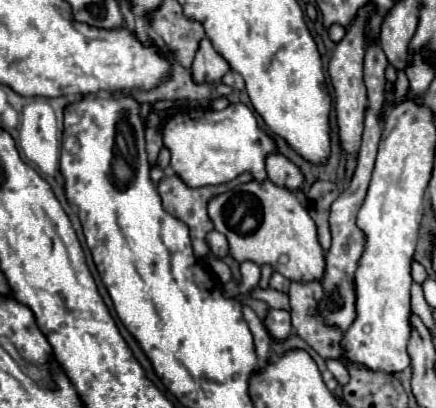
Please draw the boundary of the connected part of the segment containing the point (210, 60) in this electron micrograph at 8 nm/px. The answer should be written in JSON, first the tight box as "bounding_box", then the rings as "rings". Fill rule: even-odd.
{"bounding_box":[191,38,229,84],"rings":[[[203,38],[201,46],[199,46],[199,52],[197,52],[197,56],[193,60],[193,66],[191,66],[193,82],[213,84],[213,82],[219,82],[227,72],[229,72],[229,66],[223,60],[223,56],[217,54],[217,50],[209,42],[209,38]]]}

